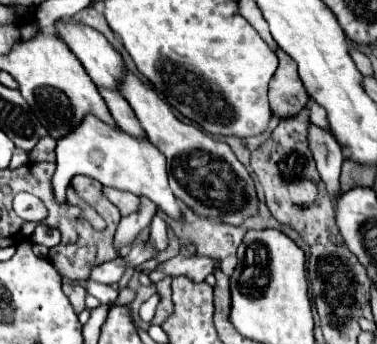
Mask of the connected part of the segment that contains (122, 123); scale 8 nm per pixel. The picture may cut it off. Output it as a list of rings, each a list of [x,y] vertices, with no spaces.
[[[100,89],[100,93],[102,93],[102,97],[104,97],[104,101],[106,101],[106,105],[108,105],[110,113],[112,113],[112,117],[114,117],[114,121],[118,123],[118,127],[122,131],[130,133],[132,137],[146,137],[146,131],[142,129],[138,117],[134,115],[134,111],[130,109],[130,105],[124,101],[122,95],[106,91],[106,89]]]

